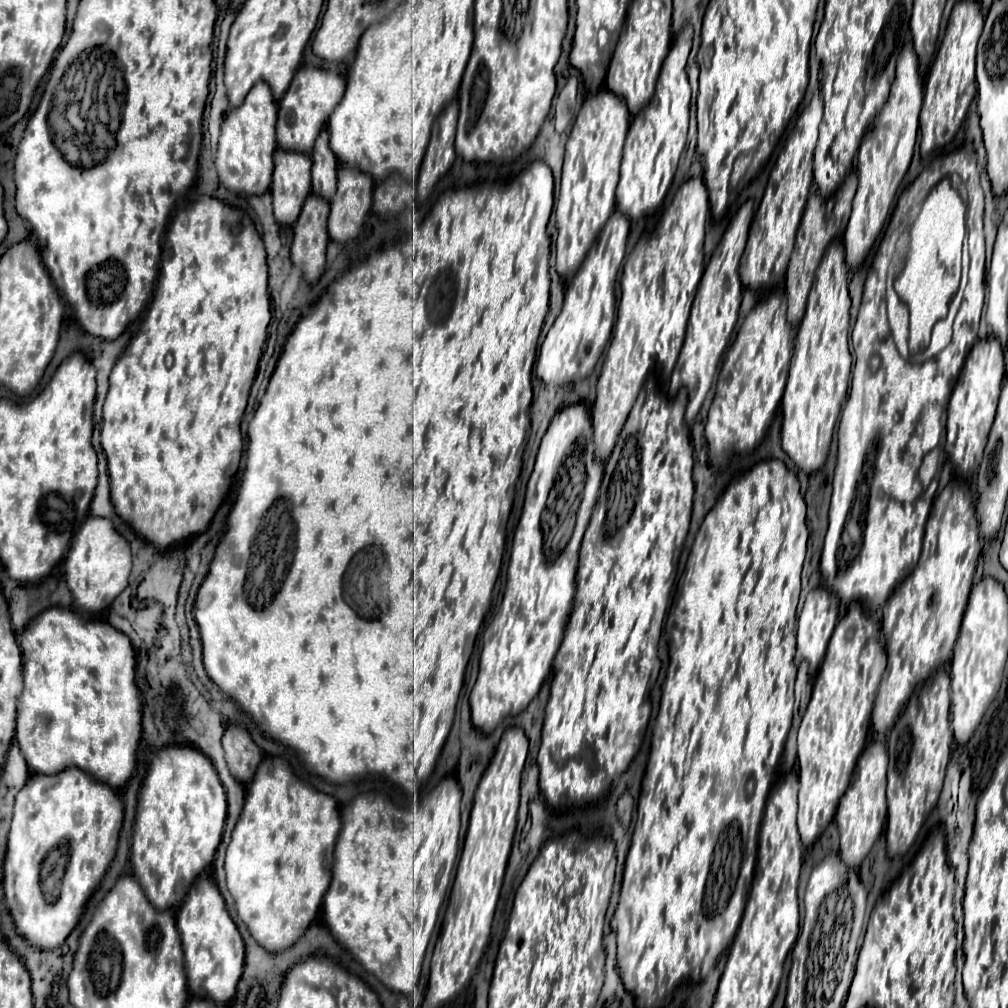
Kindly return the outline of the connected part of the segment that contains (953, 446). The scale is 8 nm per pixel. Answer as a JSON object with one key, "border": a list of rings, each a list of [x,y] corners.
{"border":[[[988,336],[986,340],[980,340],[974,344],[972,352],[966,358],[966,364],[960,372],[960,378],[954,386],[954,392],[950,396],[948,404],[948,436],[946,436],[946,454],[950,456],[954,470],[966,476],[972,476],[972,472],[980,466],[984,446],[988,440],[988,432],[992,428],[996,406],[1000,398],[1000,388],[1004,380],[1004,356],[1000,340],[994,336]]]}

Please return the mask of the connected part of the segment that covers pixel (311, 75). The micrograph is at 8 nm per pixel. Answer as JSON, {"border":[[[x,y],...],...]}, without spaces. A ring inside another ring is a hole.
{"border":[[[302,66],[296,72],[288,92],[278,104],[278,124],[276,124],[278,148],[284,152],[292,150],[310,156],[314,148],[314,140],[328,126],[328,116],[334,112],[336,104],[340,102],[340,96],[344,96],[344,88],[346,82],[342,80],[342,76],[334,72],[324,72],[320,68]]]}

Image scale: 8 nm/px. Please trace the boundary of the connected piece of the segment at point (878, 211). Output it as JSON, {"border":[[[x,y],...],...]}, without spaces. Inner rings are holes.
{"border":[[[904,46],[898,66],[896,66],[896,80],[892,82],[890,98],[884,104],[882,112],[876,116],[874,128],[864,136],[860,144],[860,154],[858,154],[858,192],[854,196],[854,208],[852,216],[844,234],[844,248],[846,248],[846,264],[852,270],[858,270],[868,252],[872,250],[878,234],[882,232],[892,204],[896,200],[896,192],[908,172],[912,154],[914,154],[914,144],[918,136],[918,116],[922,108],[922,98],[924,98],[924,86],[918,74],[918,58],[912,50],[912,46]]]}

